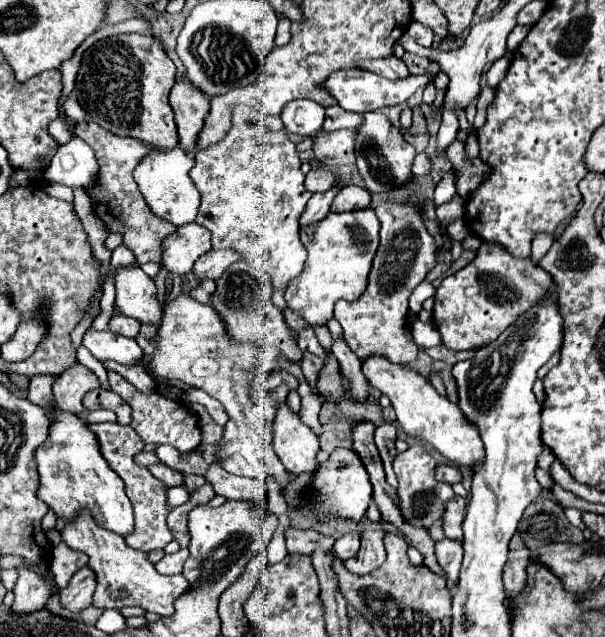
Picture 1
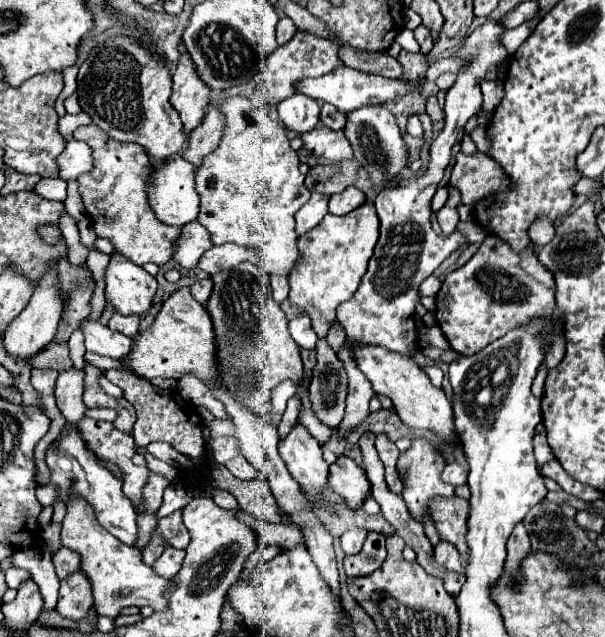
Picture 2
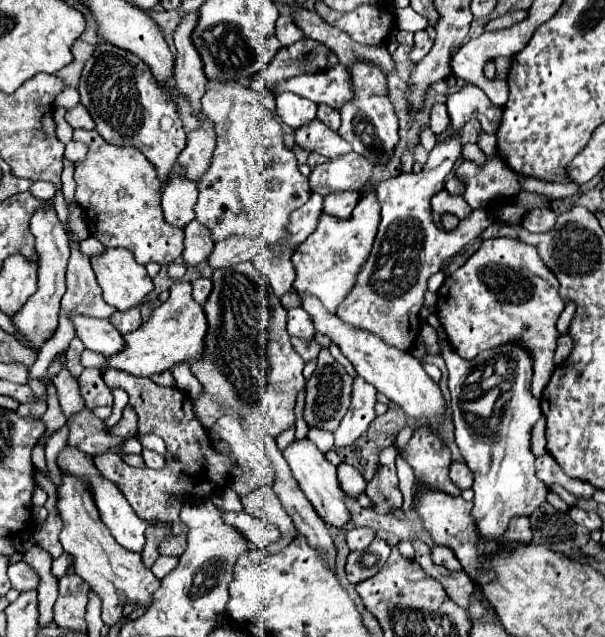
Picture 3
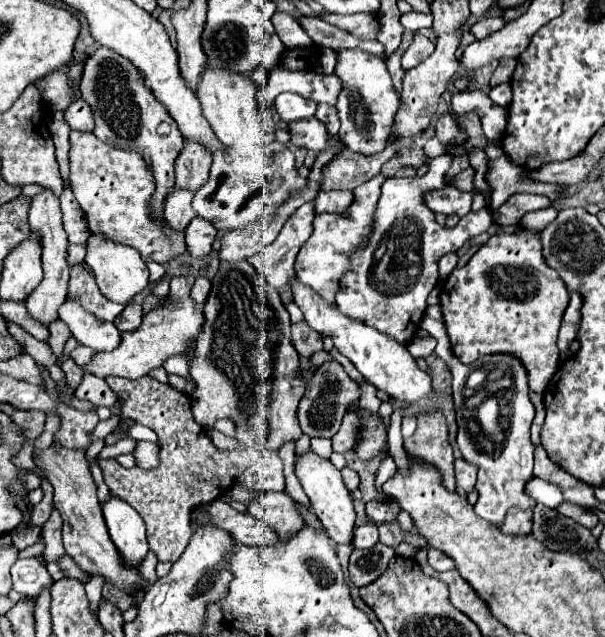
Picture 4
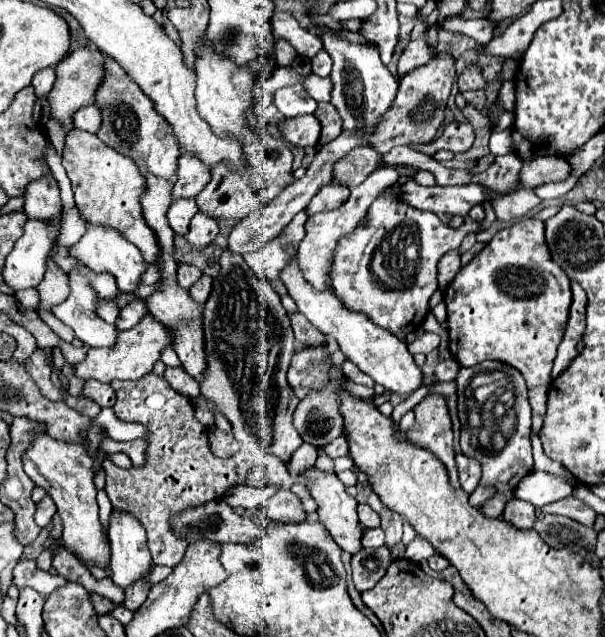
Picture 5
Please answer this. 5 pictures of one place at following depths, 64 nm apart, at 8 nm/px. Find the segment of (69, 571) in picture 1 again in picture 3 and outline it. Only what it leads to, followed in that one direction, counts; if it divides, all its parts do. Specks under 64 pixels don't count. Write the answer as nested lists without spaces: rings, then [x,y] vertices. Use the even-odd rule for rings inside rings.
[[[62,554],[60,558],[56,558],[56,560],[52,562],[52,574],[54,574],[56,578],[62,578],[62,576],[66,574],[68,566],[72,566],[72,560],[70,560],[70,556]]]

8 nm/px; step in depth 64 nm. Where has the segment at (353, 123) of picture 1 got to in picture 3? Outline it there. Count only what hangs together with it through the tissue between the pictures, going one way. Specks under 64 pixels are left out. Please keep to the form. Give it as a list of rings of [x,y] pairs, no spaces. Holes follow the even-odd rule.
[[[320,104],[318,106],[318,120],[322,120],[328,128],[332,130],[338,130],[340,128],[340,116],[338,116],[338,110],[326,106],[326,104]]]

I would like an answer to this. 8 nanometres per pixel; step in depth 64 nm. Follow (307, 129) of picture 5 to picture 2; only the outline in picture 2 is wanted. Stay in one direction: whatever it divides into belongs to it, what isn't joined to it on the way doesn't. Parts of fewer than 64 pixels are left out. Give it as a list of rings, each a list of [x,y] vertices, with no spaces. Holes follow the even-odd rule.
[[[318,124],[310,132],[300,134],[300,138],[304,142],[304,148],[326,164],[340,164],[342,160],[352,156],[350,142],[346,140],[342,130],[334,132],[324,124]]]

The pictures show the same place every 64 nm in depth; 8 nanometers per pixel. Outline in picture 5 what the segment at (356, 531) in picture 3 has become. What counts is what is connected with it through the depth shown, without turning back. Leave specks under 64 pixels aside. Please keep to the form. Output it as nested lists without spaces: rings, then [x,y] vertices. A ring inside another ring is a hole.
[[[382,528],[364,530],[364,548],[380,548],[380,546],[384,546],[384,530]]]

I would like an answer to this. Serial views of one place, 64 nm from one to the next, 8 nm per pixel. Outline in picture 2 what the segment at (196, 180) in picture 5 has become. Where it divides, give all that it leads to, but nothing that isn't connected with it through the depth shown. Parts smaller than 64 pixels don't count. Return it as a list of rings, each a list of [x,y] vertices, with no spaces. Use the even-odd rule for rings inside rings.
[[[206,108],[202,122],[198,128],[194,128],[188,134],[186,148],[182,152],[182,158],[192,162],[196,168],[202,164],[202,160],[218,148],[218,140],[222,136],[222,116],[214,112],[214,108]]]

